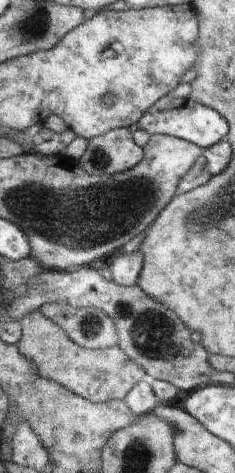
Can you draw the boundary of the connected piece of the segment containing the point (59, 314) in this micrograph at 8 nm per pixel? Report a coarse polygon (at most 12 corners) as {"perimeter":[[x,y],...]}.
{"perimeter":[[94,307],[39,311],[82,348],[112,348],[114,322]]}

